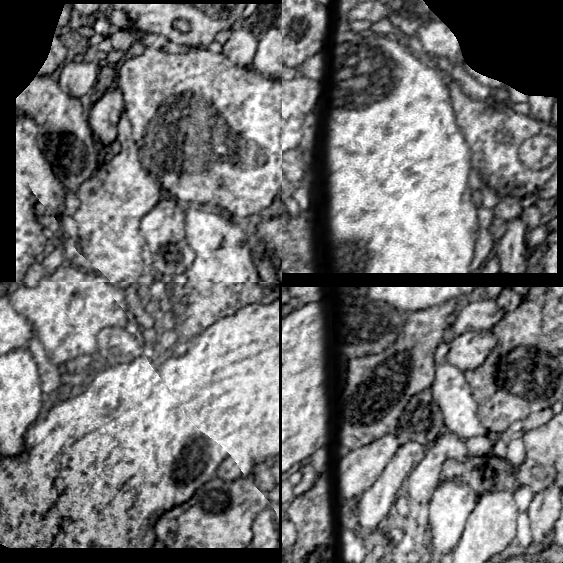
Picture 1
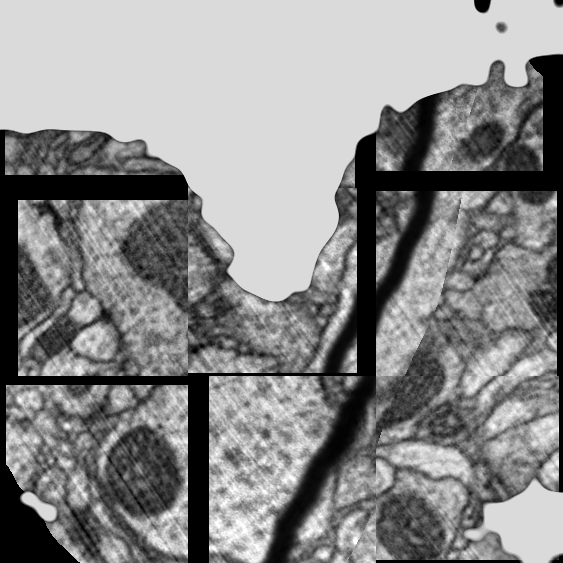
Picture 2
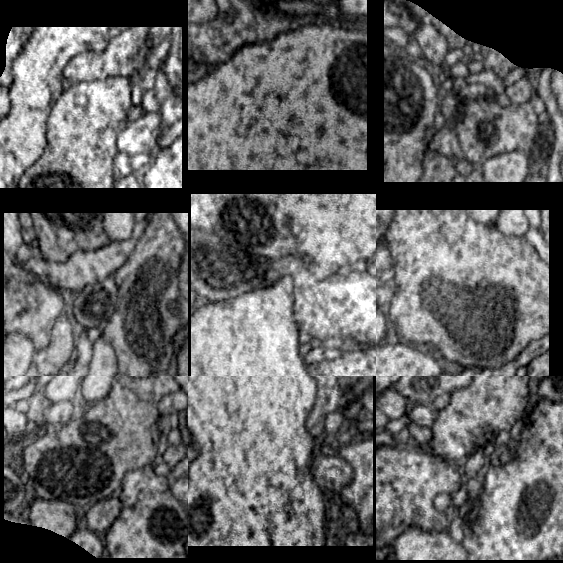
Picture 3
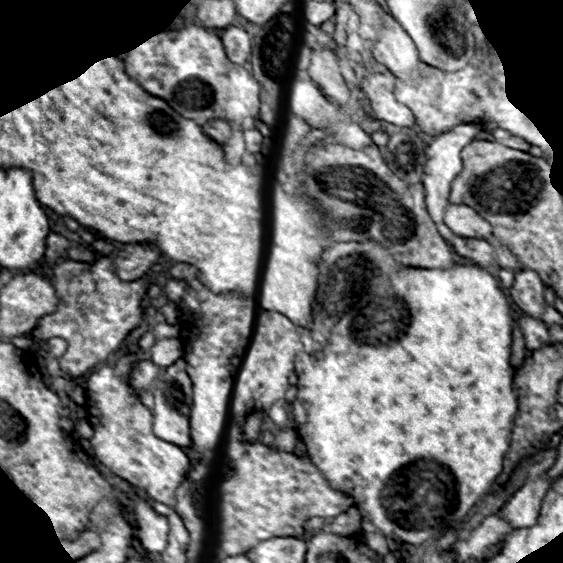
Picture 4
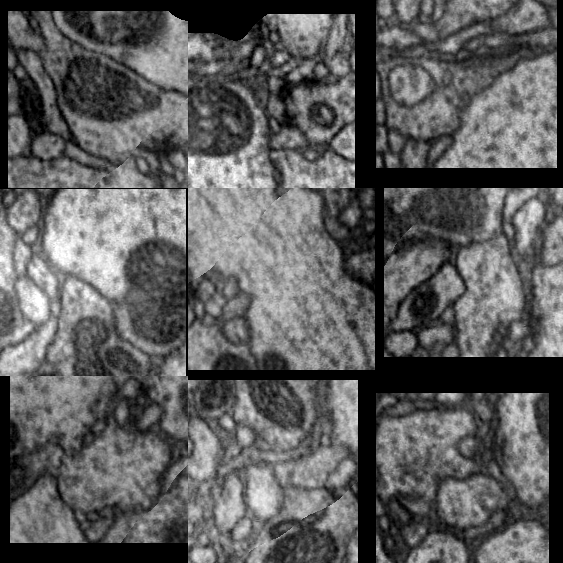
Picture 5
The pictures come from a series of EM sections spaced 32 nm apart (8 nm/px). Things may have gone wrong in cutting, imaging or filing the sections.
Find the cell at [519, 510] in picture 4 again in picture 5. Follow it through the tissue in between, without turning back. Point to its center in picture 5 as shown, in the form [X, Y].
[528, 16]

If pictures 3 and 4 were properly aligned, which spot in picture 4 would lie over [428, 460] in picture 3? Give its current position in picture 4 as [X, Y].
[101, 354]

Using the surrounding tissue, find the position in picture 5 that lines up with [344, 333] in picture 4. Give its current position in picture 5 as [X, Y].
[18, 444]

